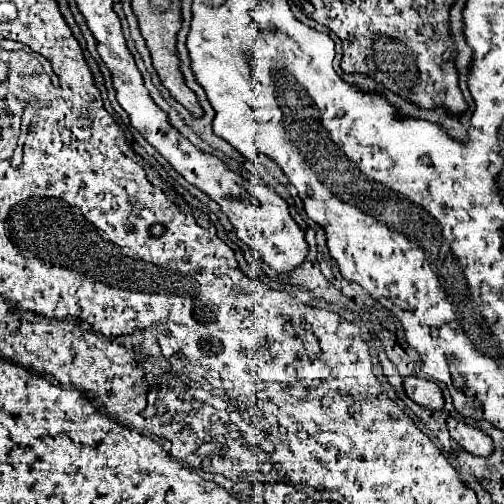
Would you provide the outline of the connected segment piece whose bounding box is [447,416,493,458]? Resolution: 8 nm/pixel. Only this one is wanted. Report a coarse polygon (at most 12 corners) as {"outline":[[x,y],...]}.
{"outline":[[447,418],[451,438],[473,456],[489,456],[493,440],[479,428]]}

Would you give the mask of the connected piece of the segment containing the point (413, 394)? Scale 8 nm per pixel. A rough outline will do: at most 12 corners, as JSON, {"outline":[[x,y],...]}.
{"outline":[[403,378],[405,394],[419,406],[443,410],[441,388],[433,380]]}

